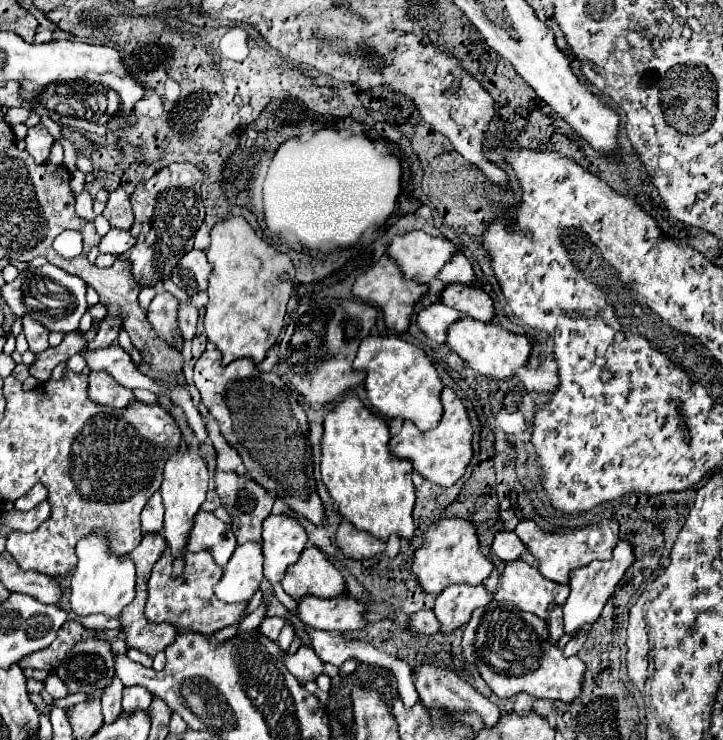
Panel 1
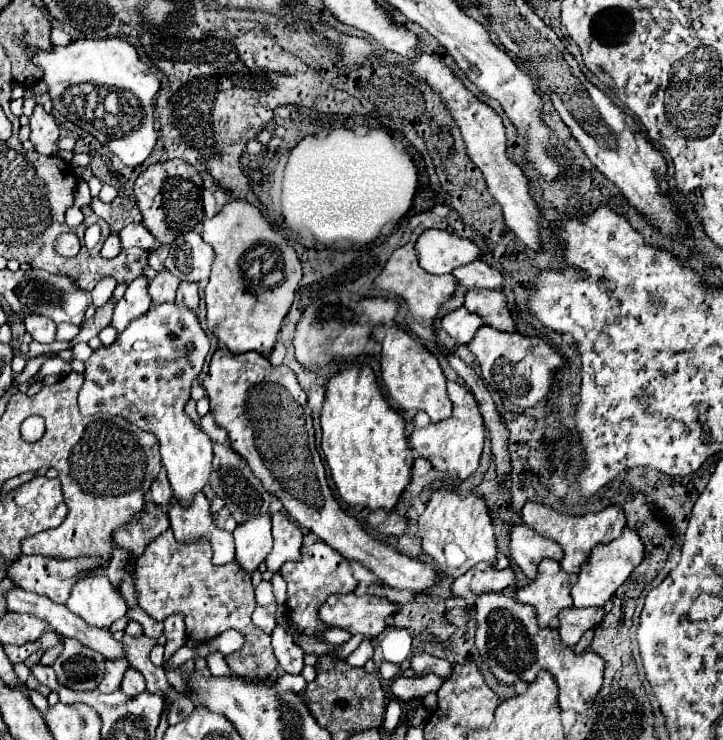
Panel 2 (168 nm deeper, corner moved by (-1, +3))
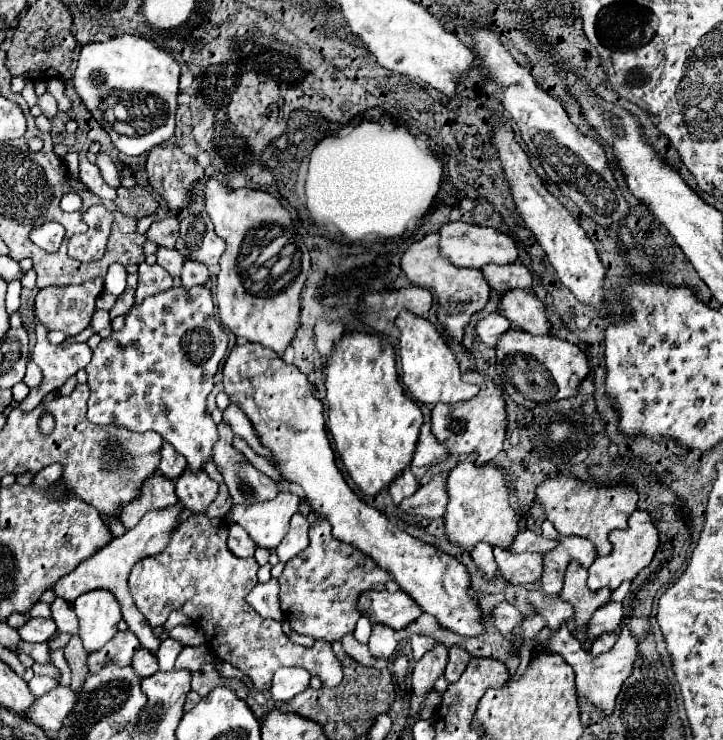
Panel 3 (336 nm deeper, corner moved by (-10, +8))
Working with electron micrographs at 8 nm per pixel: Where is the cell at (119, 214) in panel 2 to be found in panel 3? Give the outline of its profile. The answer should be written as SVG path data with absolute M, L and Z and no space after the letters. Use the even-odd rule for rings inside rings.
M135 185L131 189L125 189L125 187L119 187L117 189L117 199L115 199L115 205L117 209L123 213L123 215L131 215L135 219L141 219L145 215L151 215L157 211L159 203L157 199L141 185Z

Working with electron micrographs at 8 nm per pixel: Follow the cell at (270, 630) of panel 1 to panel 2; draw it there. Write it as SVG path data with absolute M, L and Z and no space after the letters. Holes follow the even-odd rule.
M266 606L266 608L256 608L252 614L252 620L258 628L262 628L266 634L272 634L276 628L276 606Z

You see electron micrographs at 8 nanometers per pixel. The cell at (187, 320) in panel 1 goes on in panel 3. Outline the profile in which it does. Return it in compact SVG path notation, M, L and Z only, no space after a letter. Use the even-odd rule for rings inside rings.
M195 261L183 263L183 271L181 271L181 285L183 287L203 285L207 279L209 279L207 265L201 265L201 263L195 263Z

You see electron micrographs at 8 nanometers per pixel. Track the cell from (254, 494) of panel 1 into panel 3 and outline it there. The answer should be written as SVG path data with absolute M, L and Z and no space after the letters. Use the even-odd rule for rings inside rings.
M219 423L219 439L213 449L213 461L221 475L225 477L225 485L233 497L233 503L253 505L259 501L275 499L279 493L277 483L257 471L239 451L233 449L233 431L227 423Z

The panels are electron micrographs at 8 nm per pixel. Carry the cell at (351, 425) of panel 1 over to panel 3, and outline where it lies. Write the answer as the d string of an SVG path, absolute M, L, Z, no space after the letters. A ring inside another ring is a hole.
M345 331L325 361L329 431L351 479L365 495L377 495L411 463L423 415L399 385L389 339Z

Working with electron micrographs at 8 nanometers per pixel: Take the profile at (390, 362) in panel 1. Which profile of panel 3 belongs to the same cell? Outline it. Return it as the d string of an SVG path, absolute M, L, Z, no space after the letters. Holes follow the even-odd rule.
M401 311L395 325L401 329L399 337L399 353L403 365L401 381L415 401L425 405L459 403L471 399L479 391L477 385L465 385L465 381L461 381L459 361L431 321L421 319L409 311Z

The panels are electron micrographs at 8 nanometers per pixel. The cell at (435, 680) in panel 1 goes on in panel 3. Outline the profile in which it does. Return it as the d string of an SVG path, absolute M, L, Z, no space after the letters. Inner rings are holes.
M411 635L409 641L411 641L411 649L413 649L415 659L421 659L435 645L435 641L431 637L425 637L425 635Z

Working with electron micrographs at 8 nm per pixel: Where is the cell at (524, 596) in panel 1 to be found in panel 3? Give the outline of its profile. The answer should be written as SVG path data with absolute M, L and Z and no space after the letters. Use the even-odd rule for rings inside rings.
M571 561L565 573L565 585L561 591L561 599L569 601L575 607L573 631L585 633L593 611L603 607L603 603L611 601L611 589L603 587L601 591L589 591L587 571L581 567L581 563Z

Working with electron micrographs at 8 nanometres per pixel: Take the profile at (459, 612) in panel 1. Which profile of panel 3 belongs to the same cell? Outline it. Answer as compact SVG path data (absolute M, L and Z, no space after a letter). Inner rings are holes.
M495 547L495 561L499 573L513 585L535 583L543 575L543 553L513 553Z

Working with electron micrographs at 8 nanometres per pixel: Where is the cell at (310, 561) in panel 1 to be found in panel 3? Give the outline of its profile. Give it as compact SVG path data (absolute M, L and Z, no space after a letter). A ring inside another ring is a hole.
M319 519L309 529L309 547L287 561L279 577L281 611L293 631L309 637L319 635L313 639L327 637L325 641L333 643L335 639L339 641L343 635L353 633L355 623L361 617L357 609L359 595L369 589L383 591L389 581L391 575L385 569L373 563L373 559L357 547L335 539L327 519Z

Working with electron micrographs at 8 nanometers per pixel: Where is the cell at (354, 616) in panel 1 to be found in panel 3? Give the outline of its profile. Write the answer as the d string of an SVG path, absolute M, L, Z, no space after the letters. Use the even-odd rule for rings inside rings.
M401 589L397 593L369 591L369 599L373 599L373 603L365 611L365 615L371 619L371 623L389 625L395 631L405 629L423 613L421 607Z

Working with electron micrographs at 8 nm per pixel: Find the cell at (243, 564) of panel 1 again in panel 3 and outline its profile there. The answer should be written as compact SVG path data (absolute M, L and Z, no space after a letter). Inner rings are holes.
M279 493L271 501L247 505L233 505L229 511L231 523L241 525L249 537L265 549L275 549L289 531L291 515L299 513L301 499L293 493Z

